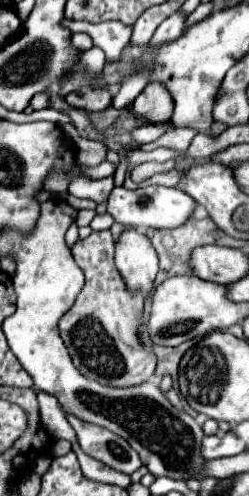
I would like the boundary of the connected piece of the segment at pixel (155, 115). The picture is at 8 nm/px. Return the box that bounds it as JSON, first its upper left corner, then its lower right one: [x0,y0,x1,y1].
[132,84,174,124]

